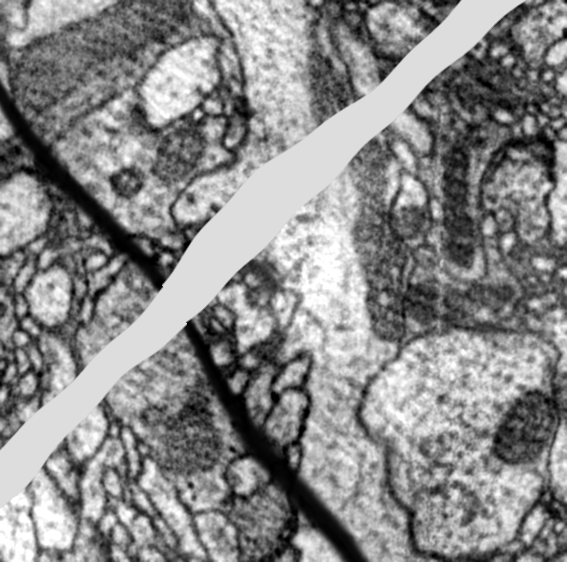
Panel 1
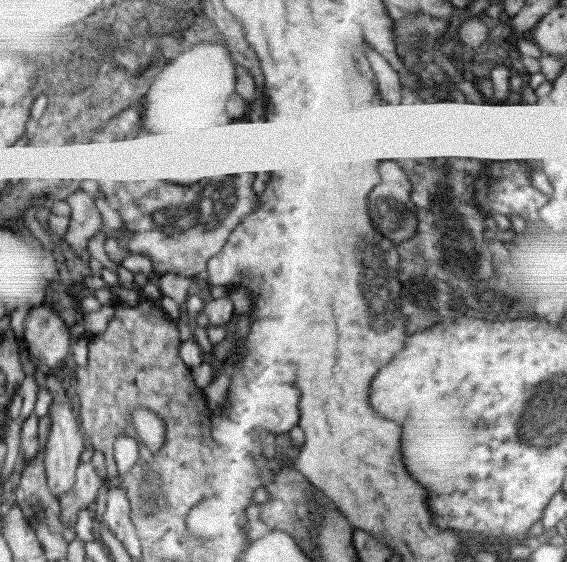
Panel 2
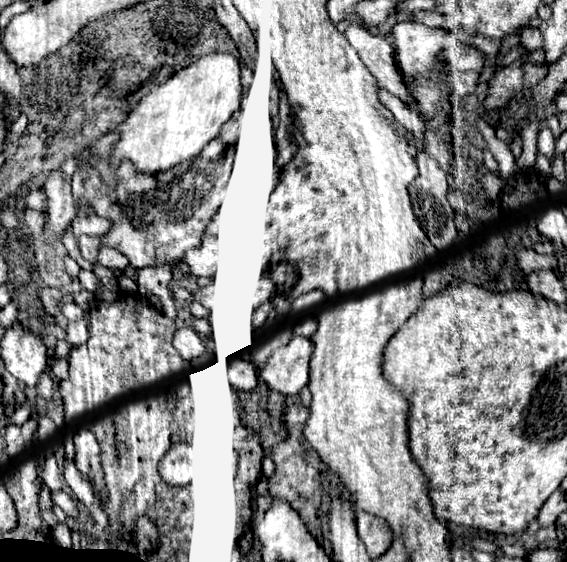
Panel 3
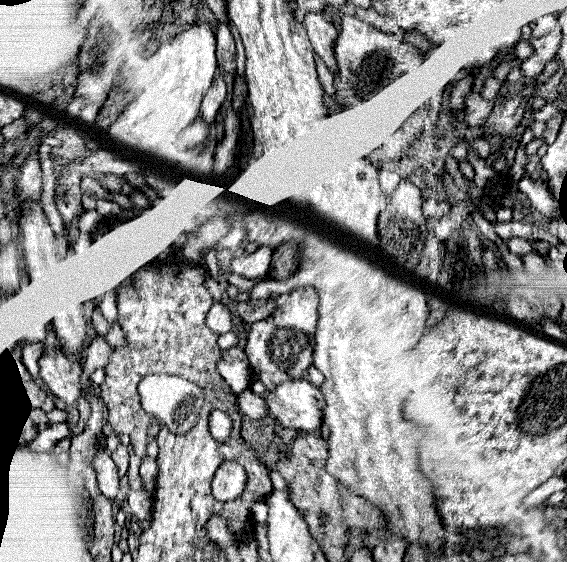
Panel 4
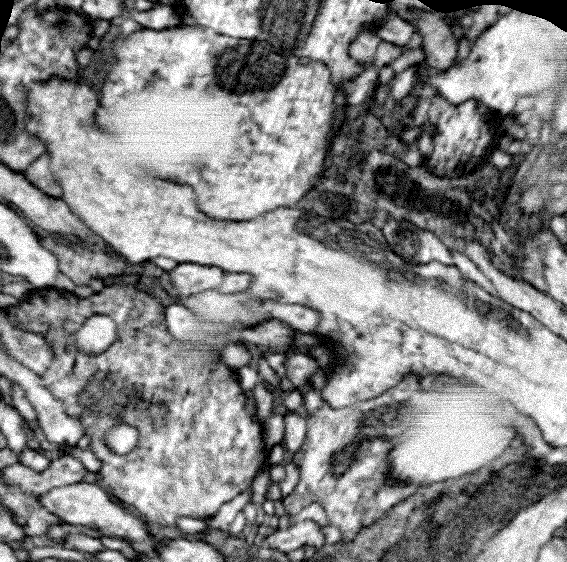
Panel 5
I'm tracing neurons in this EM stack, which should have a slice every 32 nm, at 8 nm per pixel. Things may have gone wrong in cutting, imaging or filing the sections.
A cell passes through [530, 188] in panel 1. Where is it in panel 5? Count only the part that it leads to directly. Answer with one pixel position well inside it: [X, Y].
[459, 140]

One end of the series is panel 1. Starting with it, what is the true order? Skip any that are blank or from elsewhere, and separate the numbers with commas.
1, 5, 2, 3, 4

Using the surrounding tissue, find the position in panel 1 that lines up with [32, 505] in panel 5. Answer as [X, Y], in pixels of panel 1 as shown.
[71, 472]

